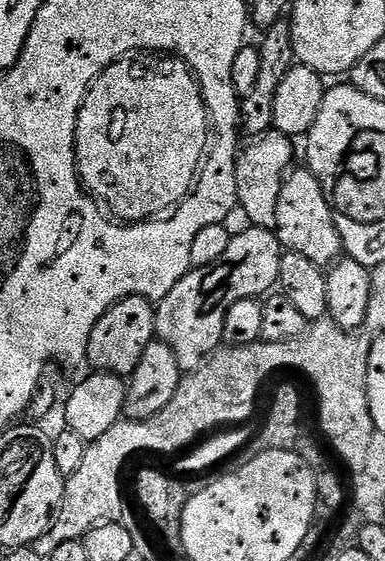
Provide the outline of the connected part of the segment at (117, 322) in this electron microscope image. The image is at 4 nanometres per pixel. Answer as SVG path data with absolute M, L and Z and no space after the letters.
M134 295L125 297L93 325L93 337L89 337L89 349L87 350L86 362L92 363L94 370L99 373L129 377L137 364L141 362L141 353L150 343L156 342L155 334L155 308L152 300Z

